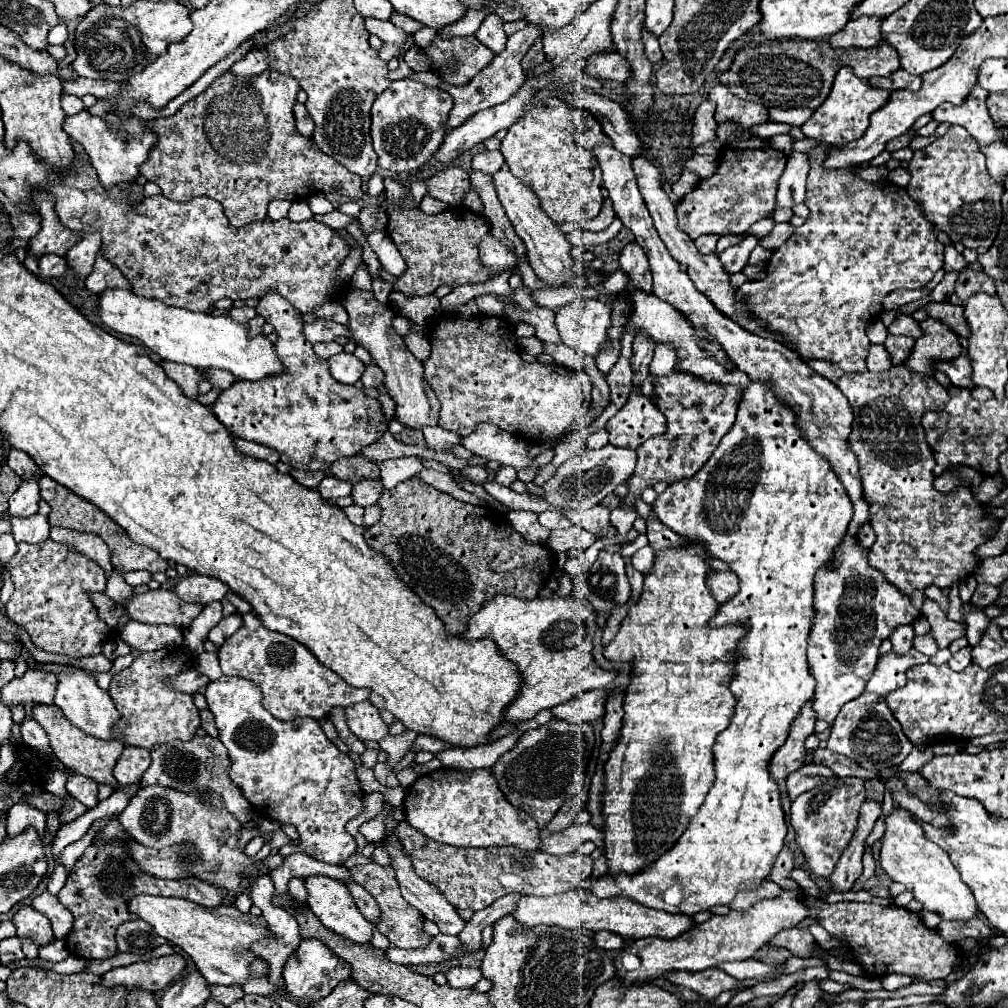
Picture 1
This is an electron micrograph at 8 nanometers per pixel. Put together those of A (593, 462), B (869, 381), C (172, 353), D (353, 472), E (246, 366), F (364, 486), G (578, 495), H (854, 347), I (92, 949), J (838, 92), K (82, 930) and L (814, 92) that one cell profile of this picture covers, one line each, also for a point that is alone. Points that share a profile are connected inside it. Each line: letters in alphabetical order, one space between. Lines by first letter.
A G
B
C E
D
F
H
I K
J
L

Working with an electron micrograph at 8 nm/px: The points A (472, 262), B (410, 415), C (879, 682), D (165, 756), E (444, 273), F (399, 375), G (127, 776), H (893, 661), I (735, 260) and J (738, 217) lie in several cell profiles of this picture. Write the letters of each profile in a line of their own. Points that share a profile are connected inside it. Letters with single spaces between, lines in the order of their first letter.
A E
B F
C H
D
G
I
J

